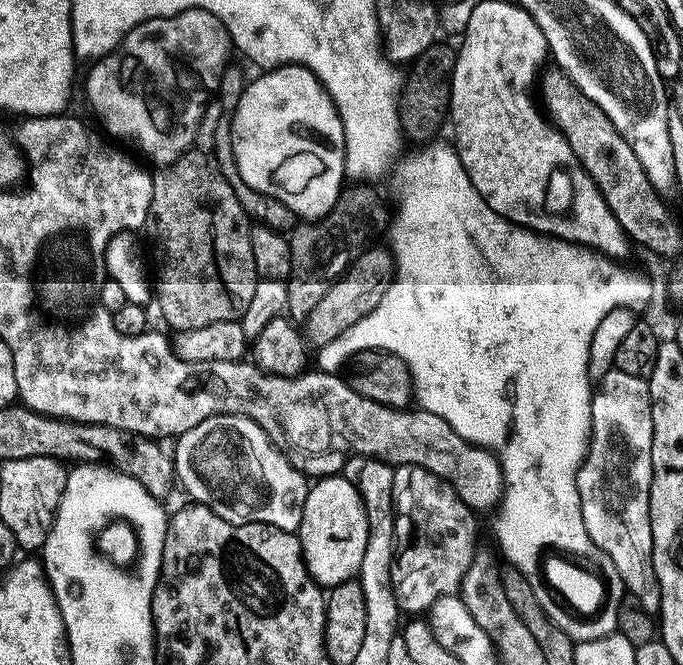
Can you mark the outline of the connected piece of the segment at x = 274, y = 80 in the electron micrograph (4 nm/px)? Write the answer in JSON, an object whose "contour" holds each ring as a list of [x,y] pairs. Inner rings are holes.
{"contour":[[[282,64],[265,71],[263,74],[265,76],[260,76],[257,80],[249,79],[245,83],[242,98],[238,102],[236,111],[232,113],[232,149],[238,166],[238,174],[242,178],[242,182],[246,182],[254,190],[258,190],[270,198],[278,198],[278,202],[290,206],[292,213],[301,221],[323,221],[335,209],[336,202],[342,194],[340,187],[343,186],[344,180],[346,181],[344,170],[344,127],[342,126],[342,118],[336,109],[336,103],[332,101],[330,94],[324,89],[320,79],[309,68],[304,68],[301,64]]]}

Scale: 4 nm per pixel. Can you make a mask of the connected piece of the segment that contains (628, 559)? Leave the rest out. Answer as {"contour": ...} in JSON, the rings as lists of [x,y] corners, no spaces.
{"contour":[[[613,367],[595,385],[592,394],[592,435],[590,445],[576,475],[582,518],[595,544],[608,555],[620,575],[627,595],[638,598],[646,611],[660,611],[660,587],[652,561],[652,531],[650,530],[650,486],[652,485],[652,399],[645,378],[622,374]]]}

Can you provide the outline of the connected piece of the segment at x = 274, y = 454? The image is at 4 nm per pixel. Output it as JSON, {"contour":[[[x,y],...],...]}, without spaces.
{"contour":[[[208,416],[175,441],[174,476],[198,504],[207,504],[222,518],[235,524],[269,524],[296,532],[310,487],[309,477],[298,471],[272,444],[272,440],[245,416]]]}

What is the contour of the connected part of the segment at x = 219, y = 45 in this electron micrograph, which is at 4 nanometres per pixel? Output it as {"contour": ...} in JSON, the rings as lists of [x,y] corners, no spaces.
{"contour":[[[188,8],[186,11],[179,12],[173,16],[163,16],[161,20],[147,20],[138,26],[134,26],[134,30],[130,30],[124,35],[124,40],[115,52],[110,52],[107,56],[100,57],[99,60],[89,67],[92,69],[88,72],[88,100],[92,103],[93,110],[100,115],[101,122],[104,123],[105,129],[103,128],[103,131],[109,137],[117,136],[117,138],[112,137],[117,141],[129,140],[134,147],[141,148],[153,160],[153,165],[163,166],[172,163],[181,153],[187,152],[193,147],[196,131],[198,130],[198,122],[202,118],[204,108],[209,100],[213,99],[214,93],[219,89],[220,77],[224,75],[224,69],[229,63],[228,48],[230,52],[231,44],[232,35],[229,34],[227,28],[222,26],[222,21],[214,14],[210,14],[201,8]]]}

